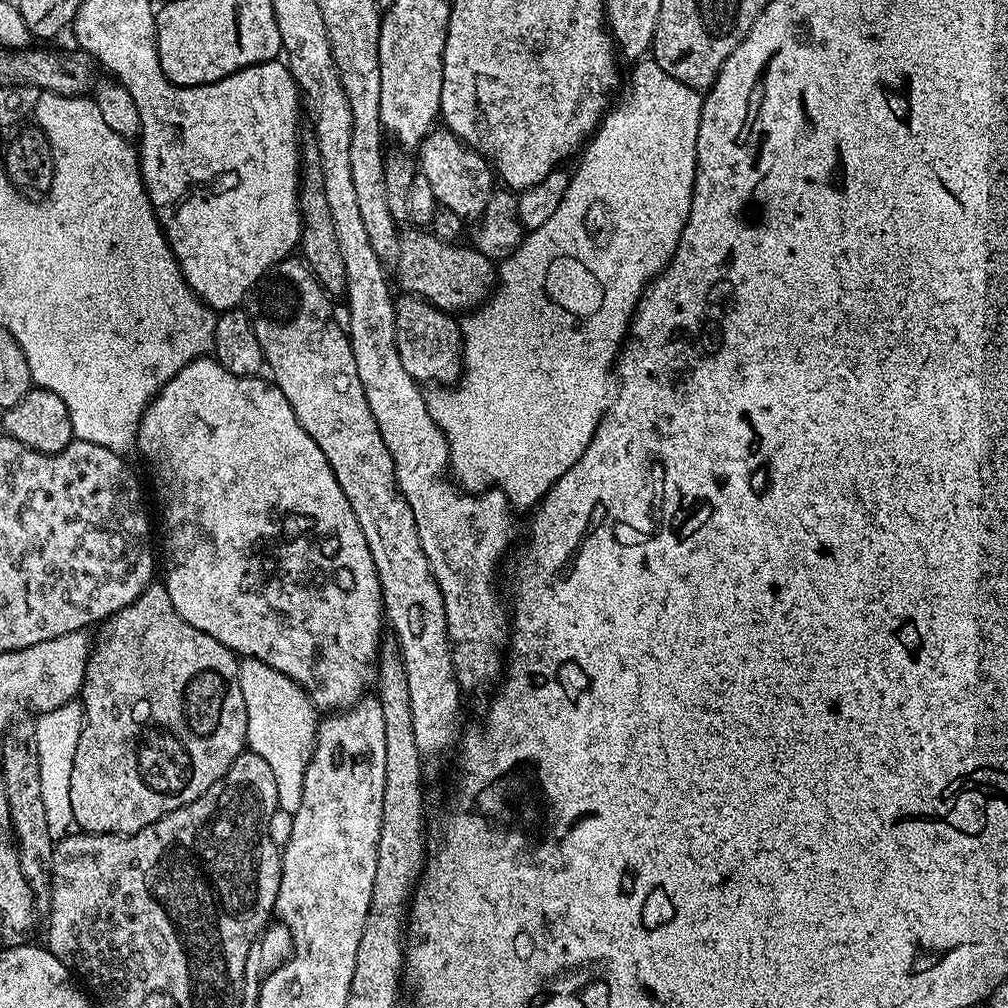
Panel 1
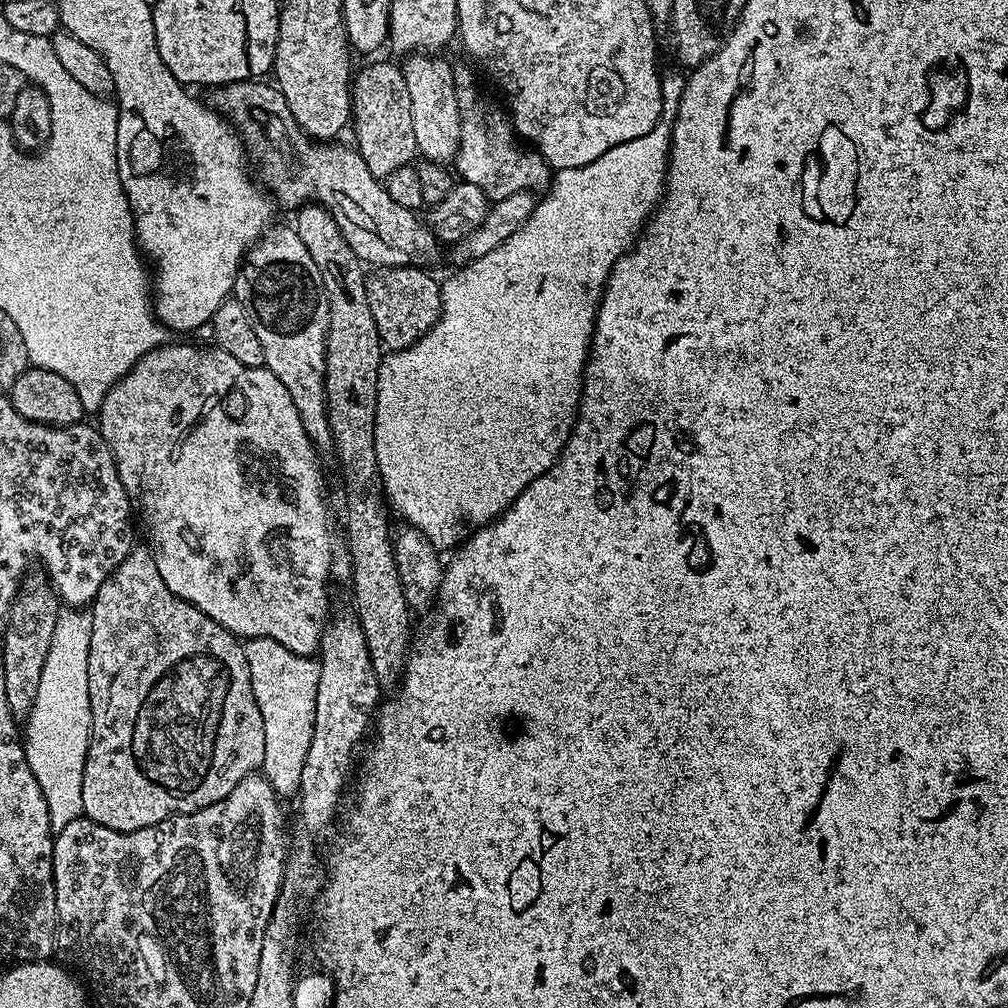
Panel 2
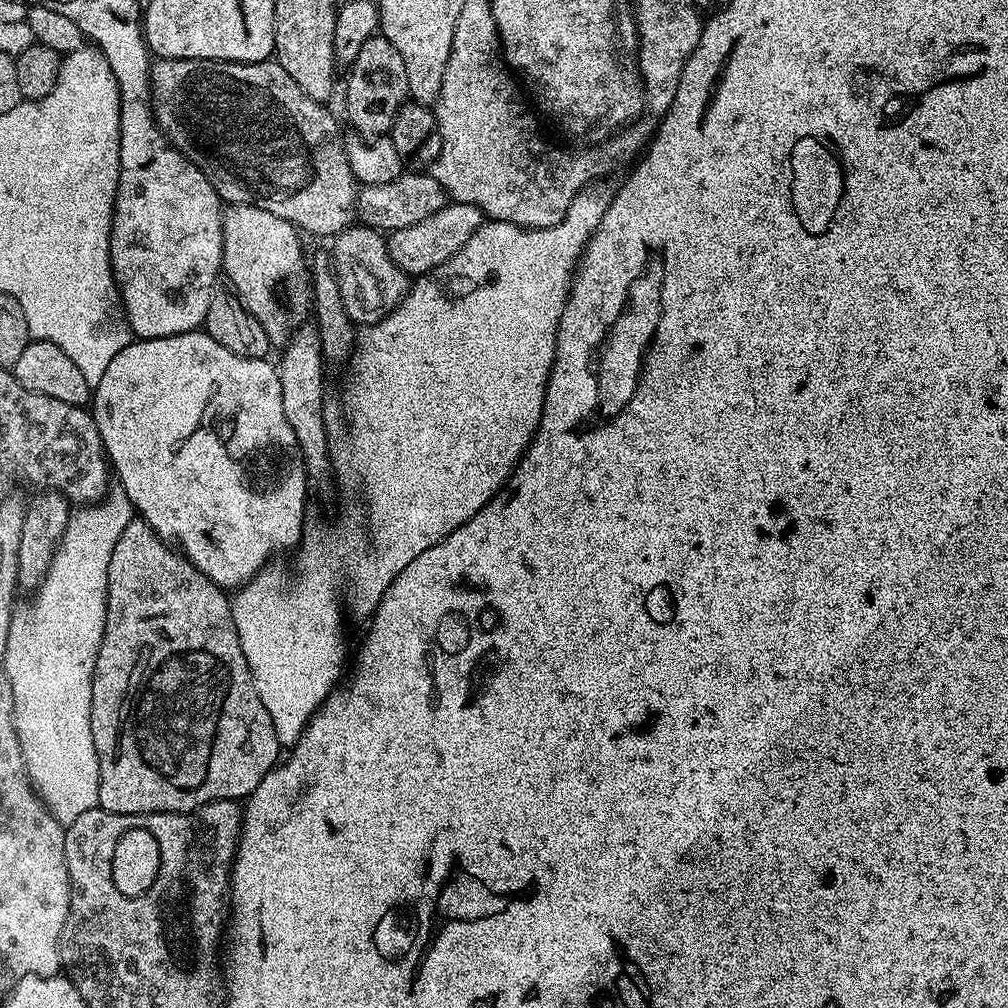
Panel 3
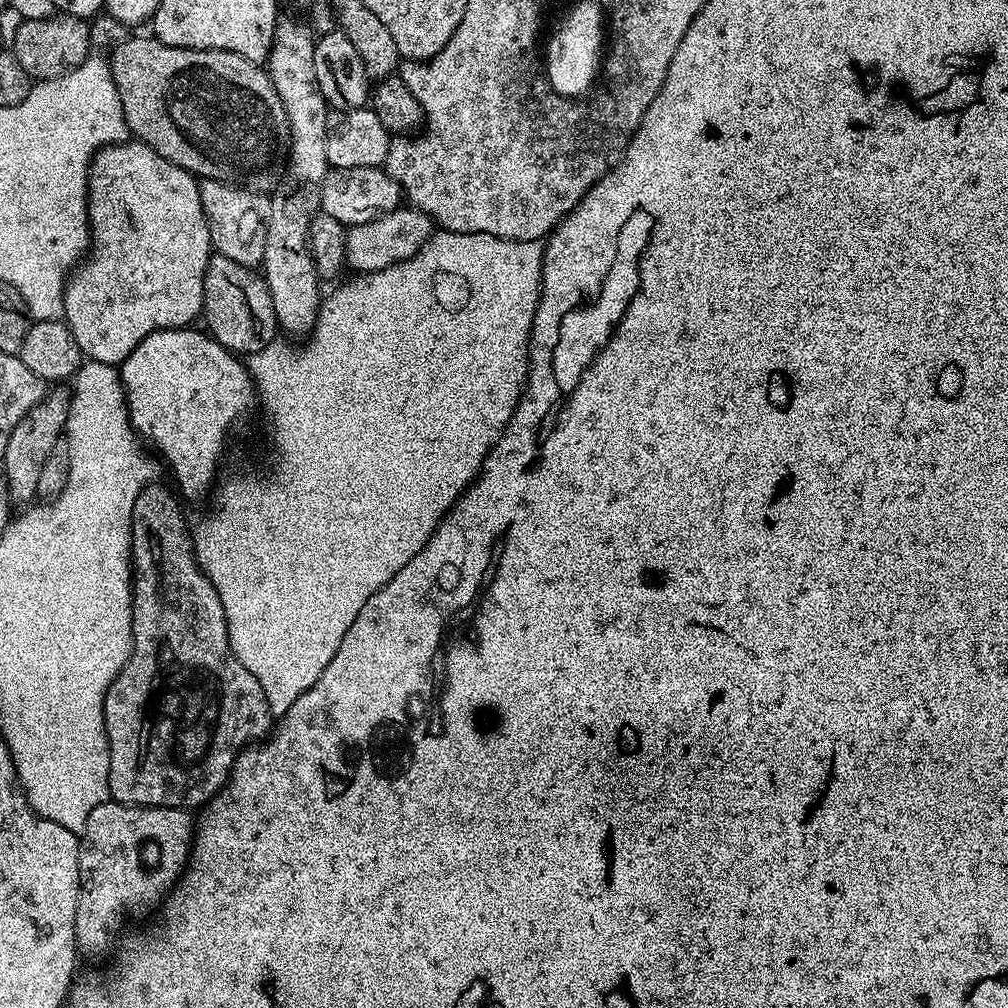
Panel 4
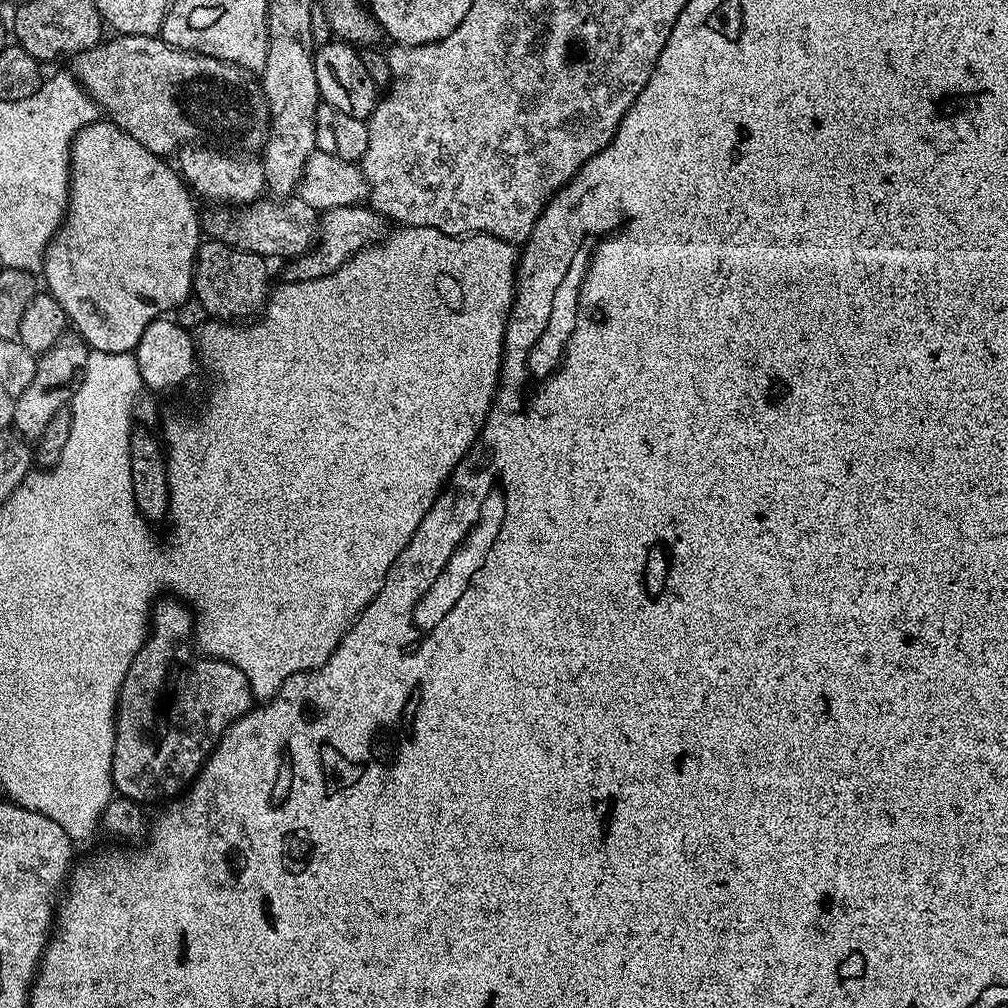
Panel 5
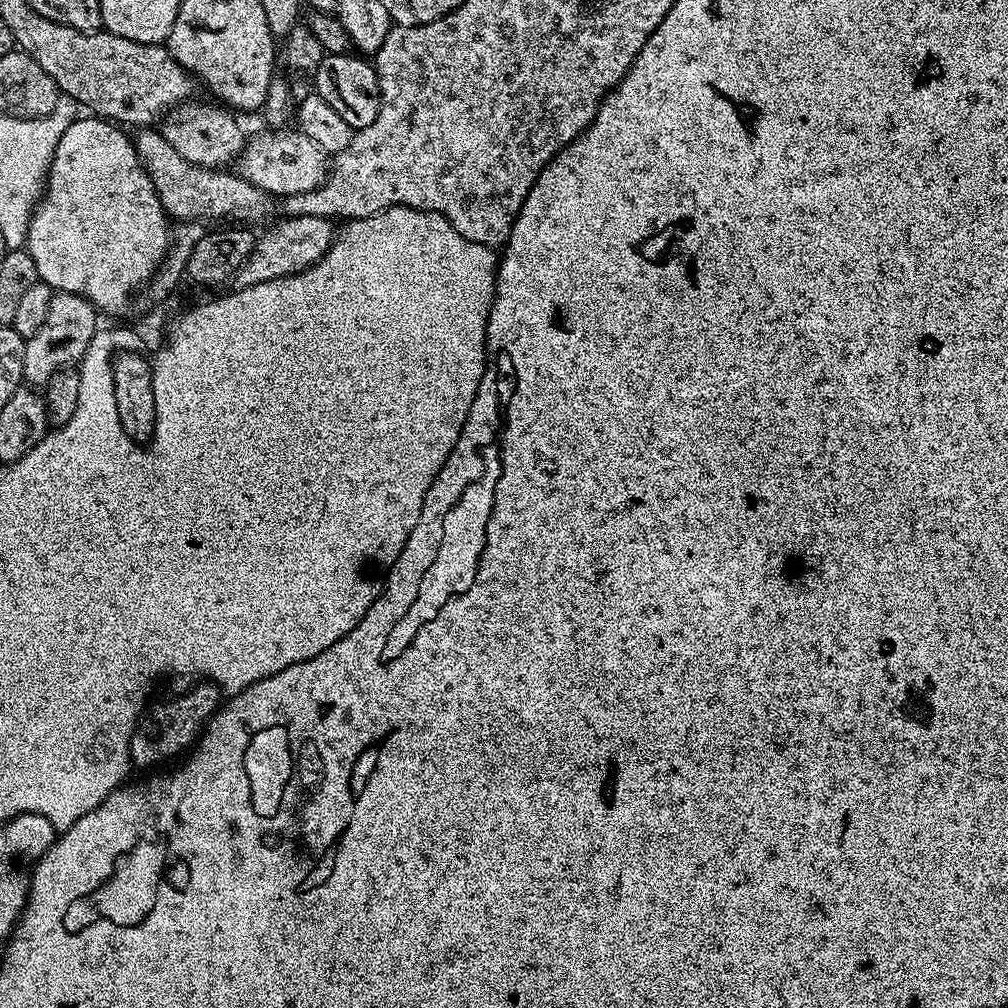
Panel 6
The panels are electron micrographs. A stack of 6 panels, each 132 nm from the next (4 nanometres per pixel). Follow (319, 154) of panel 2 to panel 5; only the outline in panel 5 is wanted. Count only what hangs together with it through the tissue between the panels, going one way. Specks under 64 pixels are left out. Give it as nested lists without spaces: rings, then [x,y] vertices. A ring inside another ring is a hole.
[[[121,36],[75,53],[71,75],[97,109],[155,156],[167,157],[193,139],[192,128],[244,132],[266,116],[240,81],[241,73],[222,60],[172,48],[160,36]]]

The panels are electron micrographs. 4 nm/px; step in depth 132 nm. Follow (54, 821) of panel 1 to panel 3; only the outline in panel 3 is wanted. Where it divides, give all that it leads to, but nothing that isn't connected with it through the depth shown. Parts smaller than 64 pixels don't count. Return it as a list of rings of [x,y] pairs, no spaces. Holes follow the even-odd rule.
[[[84,507],[84,516],[71,513],[48,573],[32,596],[32,605],[28,612],[17,611],[12,618],[6,662],[2,666],[8,671],[14,690],[14,722],[28,777],[54,819],[65,826],[100,802],[100,767],[94,750],[94,734],[90,734],[90,694],[94,662],[106,622],[110,554],[114,554],[114,542],[118,542],[118,534],[122,534],[120,524],[125,524],[124,512],[108,512],[108,508],[104,508],[104,512],[88,512]]]

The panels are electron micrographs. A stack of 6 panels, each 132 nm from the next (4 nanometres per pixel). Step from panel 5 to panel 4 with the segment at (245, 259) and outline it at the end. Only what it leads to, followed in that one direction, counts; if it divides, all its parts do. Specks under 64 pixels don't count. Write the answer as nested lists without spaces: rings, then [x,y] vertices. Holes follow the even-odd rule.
[[[211,255],[208,258],[204,275],[204,306],[202,320],[205,320],[207,331],[212,339],[233,354],[251,354],[264,347],[277,335],[278,325],[274,314],[274,302],[270,298],[270,290],[263,275],[259,271],[242,266],[225,256]]]

